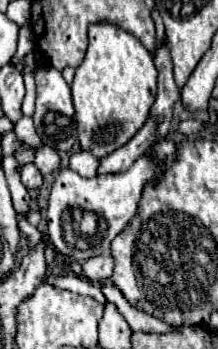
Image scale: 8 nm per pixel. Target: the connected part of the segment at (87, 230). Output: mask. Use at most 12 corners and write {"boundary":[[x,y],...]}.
{"boundary":[[163,138],[121,174],[59,170],[47,206],[57,250],[89,260],[163,180]]}

